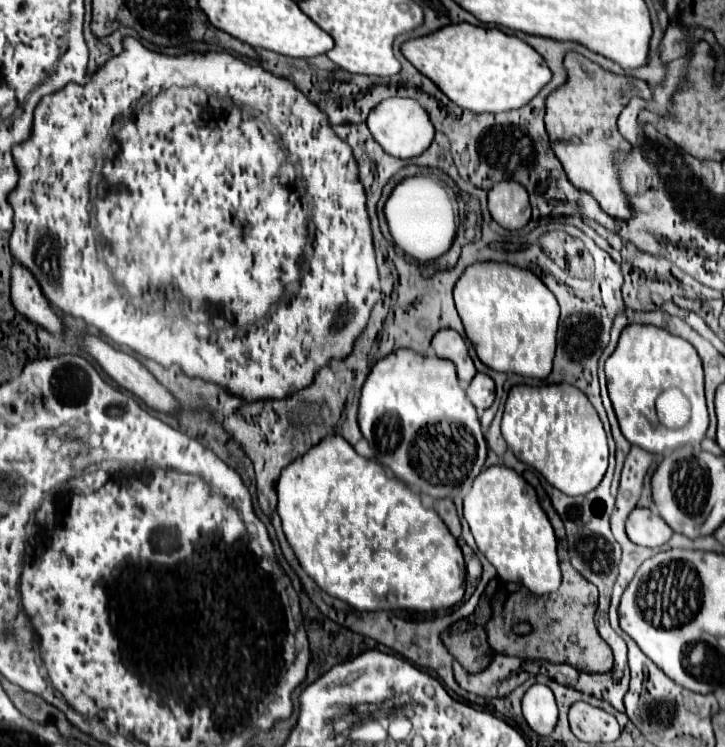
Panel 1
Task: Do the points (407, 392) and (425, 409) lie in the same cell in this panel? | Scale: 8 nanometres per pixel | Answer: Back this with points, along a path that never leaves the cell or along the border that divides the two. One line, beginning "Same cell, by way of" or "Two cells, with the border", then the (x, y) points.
Same cell, by way of (421, 399)

